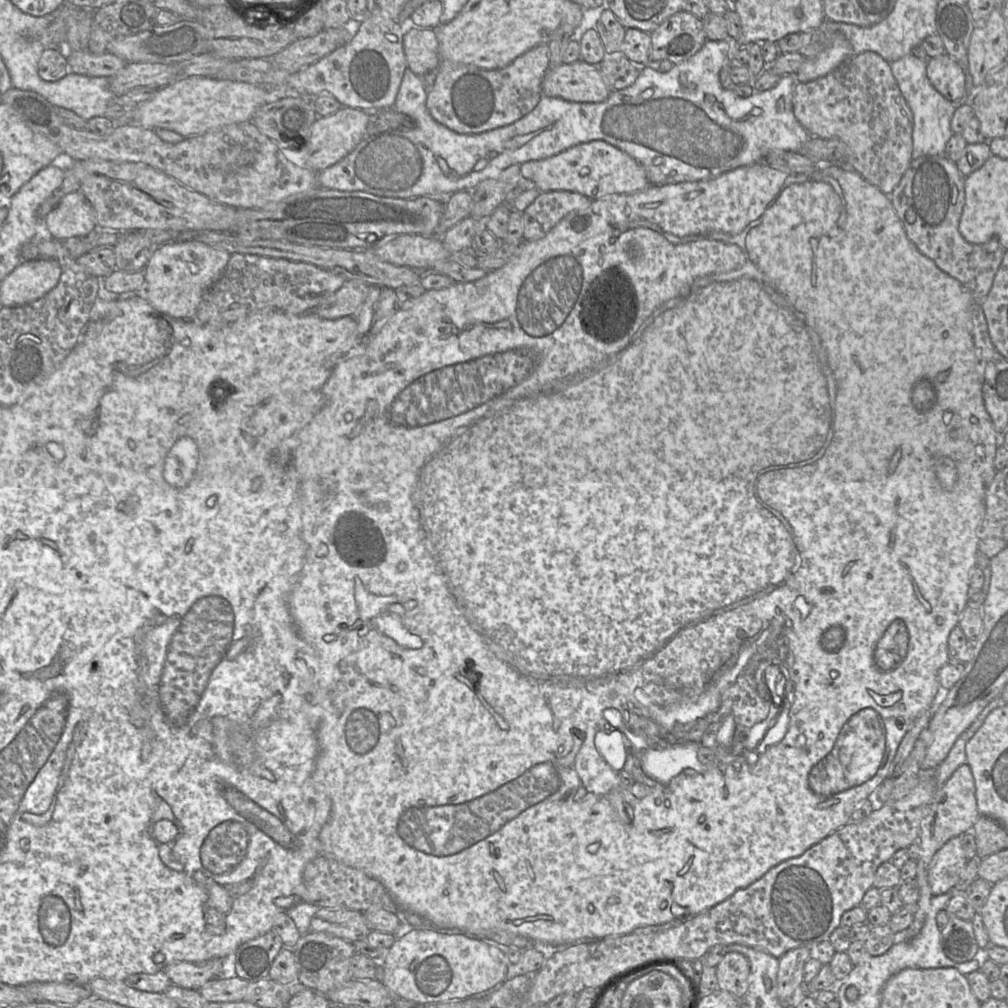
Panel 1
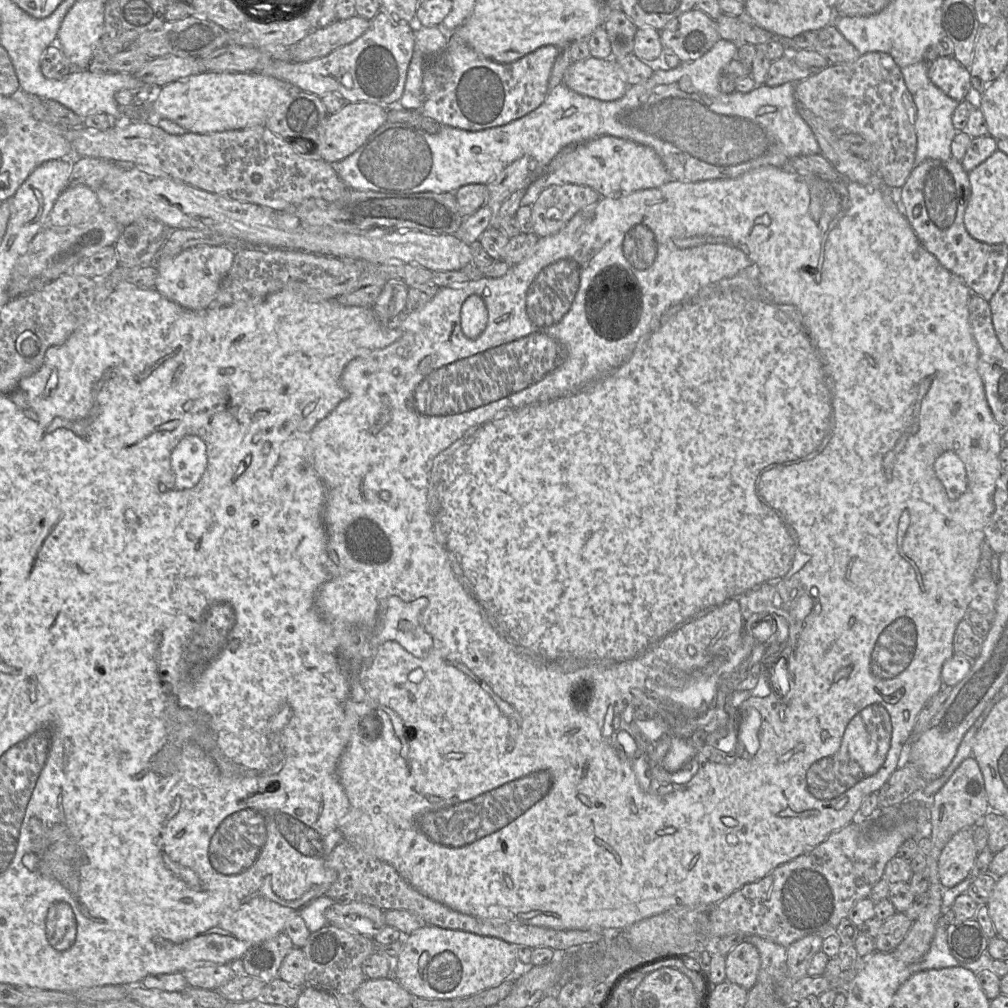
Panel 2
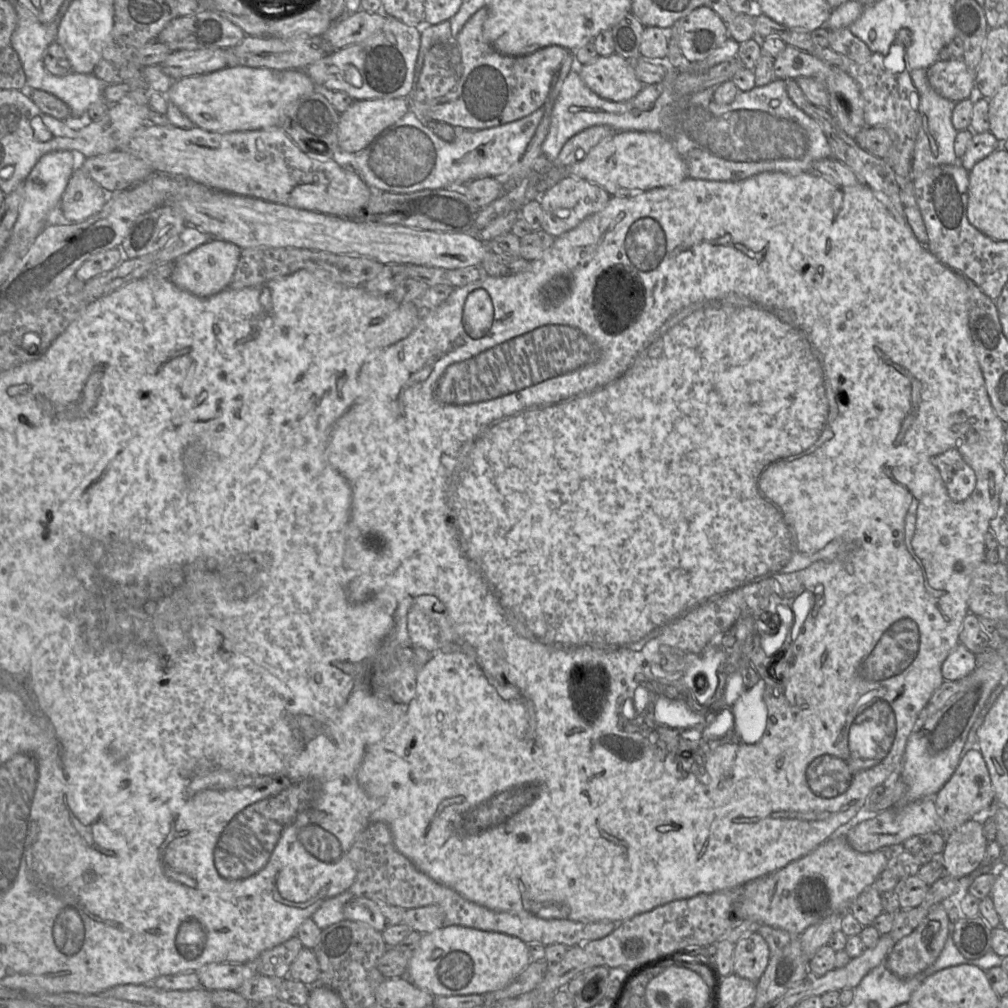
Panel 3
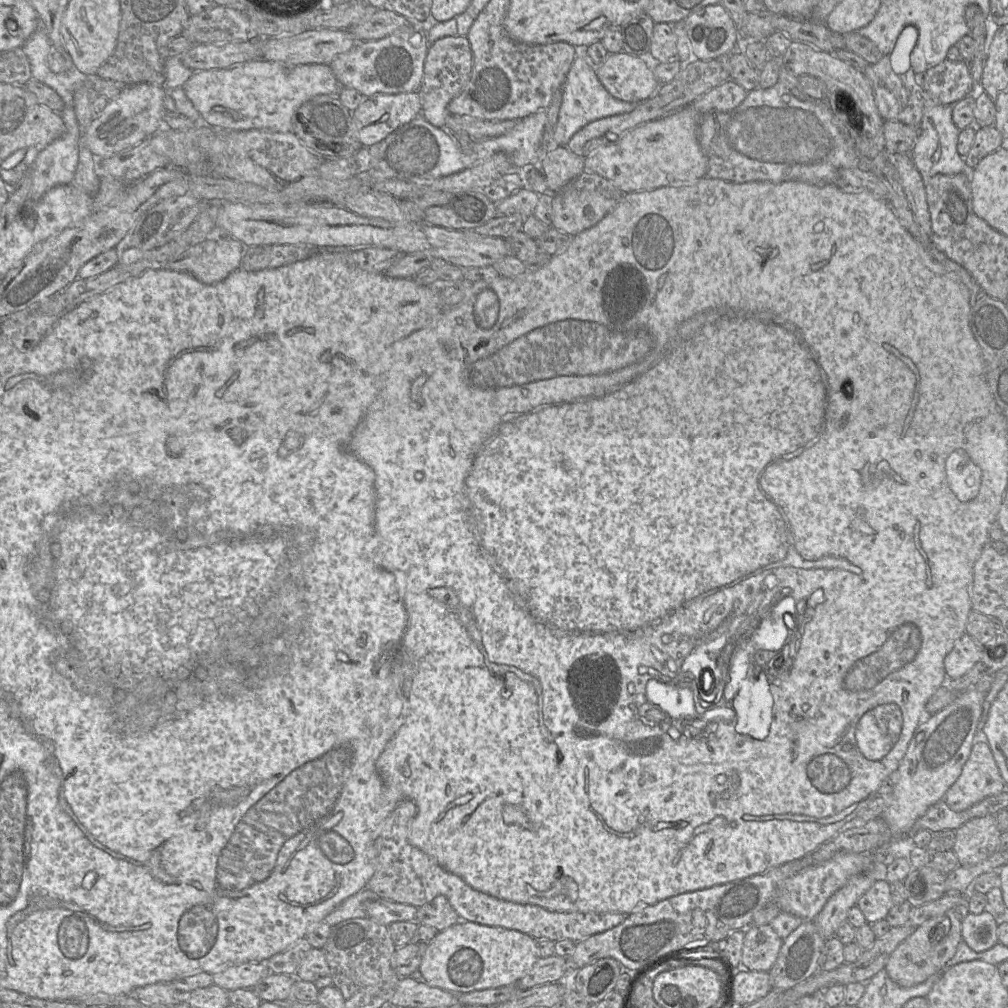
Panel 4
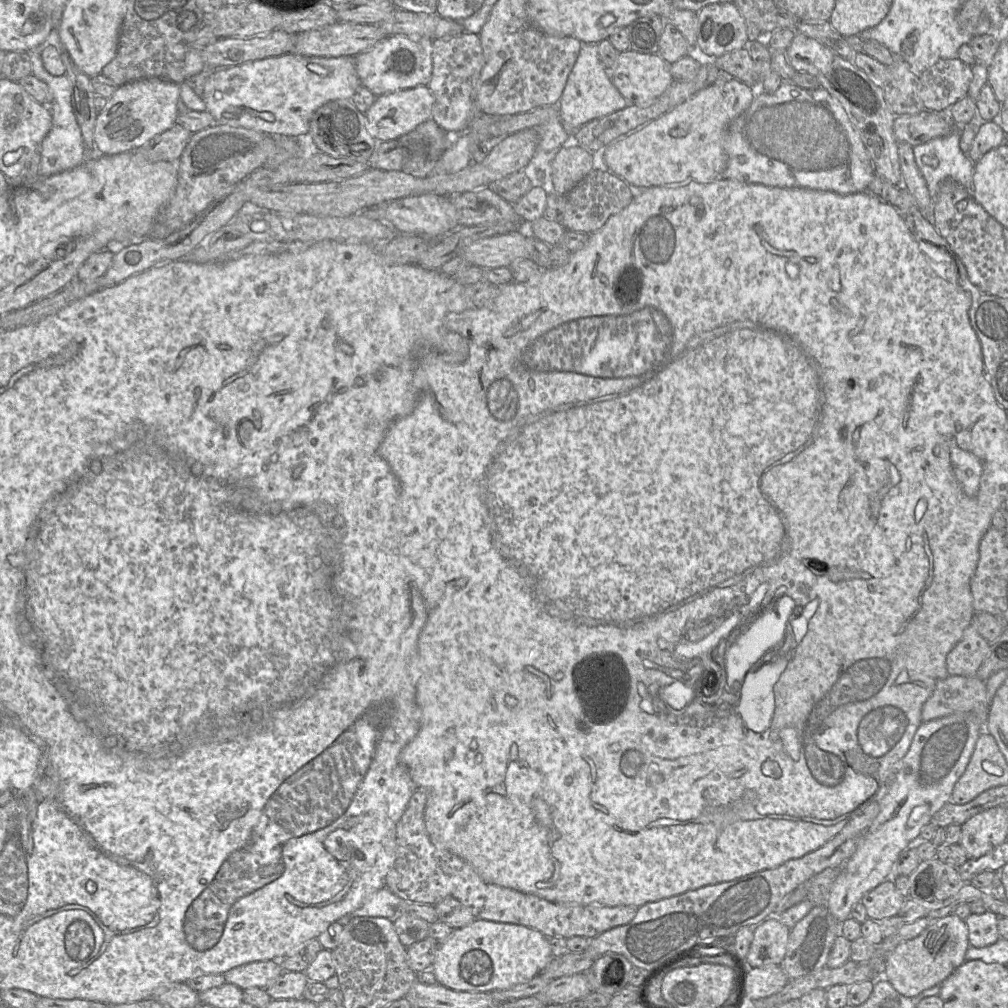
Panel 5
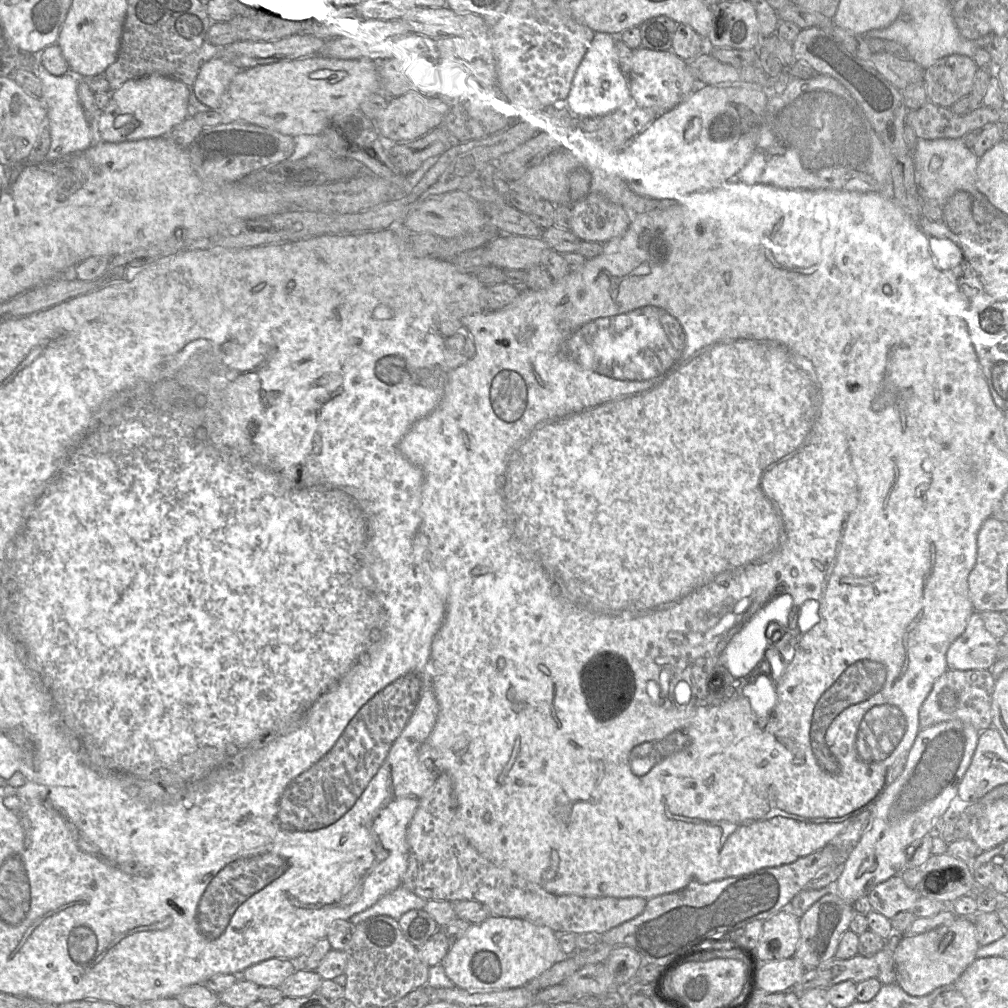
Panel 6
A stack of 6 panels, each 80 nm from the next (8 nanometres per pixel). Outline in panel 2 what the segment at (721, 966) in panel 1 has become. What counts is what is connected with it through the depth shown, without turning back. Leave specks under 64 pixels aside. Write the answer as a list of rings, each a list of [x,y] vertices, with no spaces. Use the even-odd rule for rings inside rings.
[[[742,942],[726,956],[726,980],[750,991],[757,982],[760,967],[758,949],[749,942]]]

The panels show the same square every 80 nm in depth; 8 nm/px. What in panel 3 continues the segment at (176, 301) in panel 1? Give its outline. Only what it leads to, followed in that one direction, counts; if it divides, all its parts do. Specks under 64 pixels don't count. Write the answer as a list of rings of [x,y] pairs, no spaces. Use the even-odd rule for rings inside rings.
[[[211,238],[174,262],[170,280],[177,287],[200,297],[210,298],[225,290],[235,273],[242,249],[237,245]]]

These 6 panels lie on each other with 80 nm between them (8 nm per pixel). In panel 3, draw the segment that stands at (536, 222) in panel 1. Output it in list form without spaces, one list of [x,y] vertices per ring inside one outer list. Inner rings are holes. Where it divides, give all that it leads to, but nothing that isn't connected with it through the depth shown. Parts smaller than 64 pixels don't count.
[[[568,175],[539,196],[542,208],[541,229],[555,238],[561,236],[590,215],[603,210],[611,197],[603,187],[588,180]]]

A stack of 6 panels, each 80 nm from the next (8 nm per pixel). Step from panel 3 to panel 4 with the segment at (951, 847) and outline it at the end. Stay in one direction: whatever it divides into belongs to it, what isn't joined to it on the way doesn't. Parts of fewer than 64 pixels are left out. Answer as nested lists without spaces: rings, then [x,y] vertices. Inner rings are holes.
[[[995,815],[974,818],[955,830],[952,851],[960,865],[974,865],[991,856],[1000,847],[1001,831]]]

